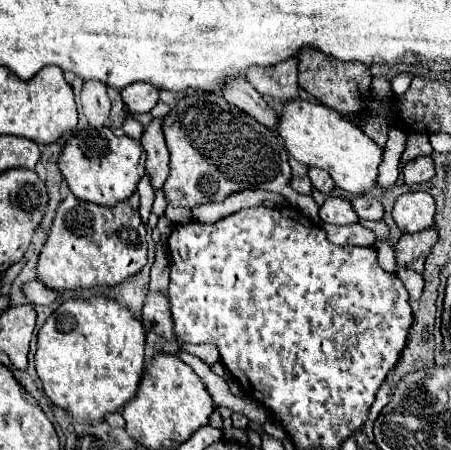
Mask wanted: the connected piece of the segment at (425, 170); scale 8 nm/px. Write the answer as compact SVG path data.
M419 156L419 158L411 160L411 162L407 162L405 168L403 168L403 176L405 176L407 186L427 182L431 176L435 176L433 158L431 156Z

